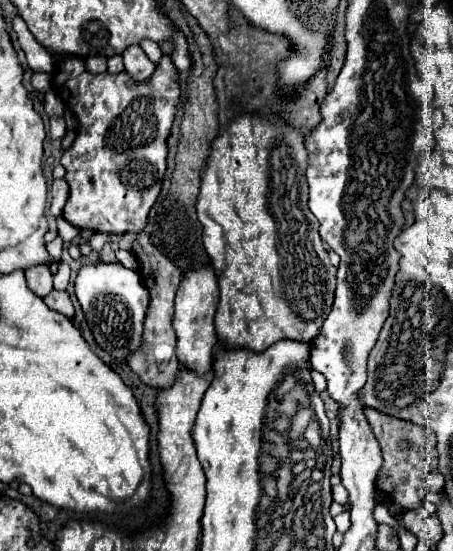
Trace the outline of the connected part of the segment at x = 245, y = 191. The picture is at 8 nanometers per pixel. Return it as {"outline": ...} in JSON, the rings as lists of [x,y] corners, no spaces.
{"outline":[[[244,114],[240,116],[236,122],[226,124],[216,140],[212,142],[212,154],[206,162],[206,170],[202,172],[202,184],[200,184],[200,196],[198,196],[198,220],[202,222],[202,242],[204,248],[212,260],[216,278],[218,278],[218,288],[220,288],[220,302],[216,308],[216,332],[220,336],[220,344],[226,344],[230,348],[250,348],[254,352],[262,352],[266,350],[270,344],[282,340],[282,338],[292,338],[292,340],[302,340],[302,342],[312,342],[322,326],[322,322],[326,320],[332,302],[334,302],[334,290],[336,290],[336,268],[330,264],[328,252],[324,250],[324,244],[320,240],[318,234],[318,222],[314,220],[314,216],[310,216],[308,210],[308,184],[306,184],[306,148],[304,148],[304,136],[298,134],[292,128],[274,128],[268,122],[264,122],[262,118],[254,116],[254,114]]]}

